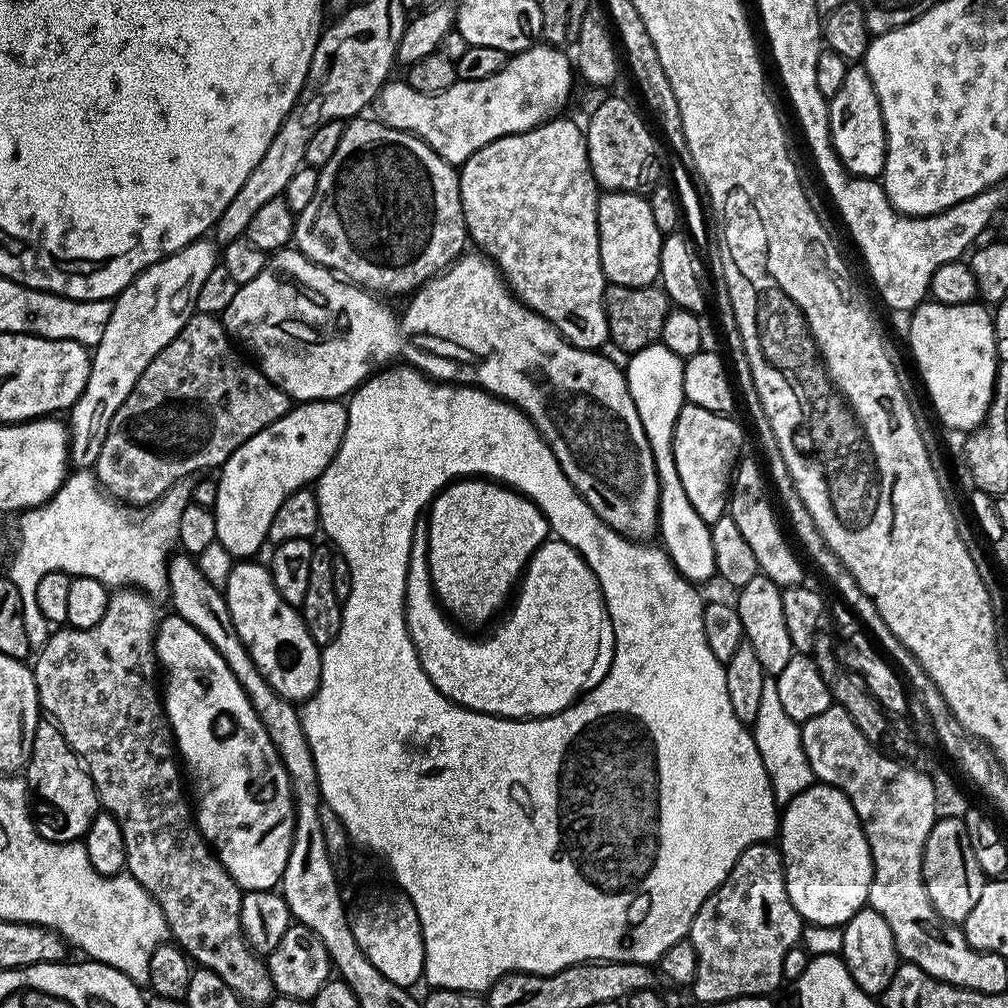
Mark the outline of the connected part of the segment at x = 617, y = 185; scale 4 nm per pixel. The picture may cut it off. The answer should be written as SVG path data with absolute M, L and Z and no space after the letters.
M620 96L604 99L585 125L587 158L592 176L603 191L649 193L659 183L656 140L643 118Z

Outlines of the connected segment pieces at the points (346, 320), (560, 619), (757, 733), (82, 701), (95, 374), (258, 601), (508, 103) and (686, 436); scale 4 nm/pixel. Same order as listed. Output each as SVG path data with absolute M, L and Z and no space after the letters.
M289 246L273 252L269 255L268 265L258 274L258 278L253 278L251 282L246 282L240 286L238 294L234 294L230 306L222 313L224 329L227 330L233 341L245 344L252 348L255 363L258 365L264 377L270 382L274 382L278 387L284 389L284 393L296 402L306 400L340 400L356 391L374 370L381 366L391 365L393 362L404 361L409 368L417 368L423 372L429 380L433 382L443 382L445 384L466 384L484 389L492 396L497 396L499 400L507 400L516 408L521 408L532 420L532 425L540 431L540 436L550 446L554 458L560 463L560 468L566 474L566 478L576 488L576 493L618 534L622 534L627 540L638 540L648 542L657 535L660 523L660 487L658 486L658 474L654 466L654 454L650 454L650 442L642 430L642 422L638 418L638 410L634 406L634 398L630 398L627 375L612 360L600 356L599 351L587 348L575 348L565 340L560 333L546 318L542 318L534 310L530 310L521 300L516 299L511 288L504 283L504 277L500 275L500 269L483 254L476 256L461 255L452 261L440 275L417 288L411 293L408 305L404 308L400 320L387 308L385 301L379 295L367 292L365 288L360 288L357 284L349 284L347 280L331 272L328 268L318 266L314 262L307 260L302 253L297 252L295 247Z
M422 518L414 526L414 538L410 546L404 617L410 642L414 642L414 650L418 654L418 662L422 662L422 670L426 670L426 678L434 682L434 686L447 700L453 700L455 704L475 712L504 716L507 720L526 720L553 716L566 710L583 693L598 686L598 682L606 678L614 658L614 630L596 576L569 544L559 538L552 538L531 555L514 596L516 605L489 640L471 640L463 636L458 630L460 628L446 615L432 588L427 546L428 521Z
M765 679L762 686L762 702L758 709L758 718L750 728L756 740L758 754L762 754L762 766L766 766L766 774L770 778L772 793L777 805L789 804L798 794L812 787L814 777L812 767L806 758L806 750L802 746L800 724L786 710L782 710L782 701L778 699L778 686L775 679Z
M118 588L109 595L106 614L102 614L102 622L98 622L98 626L90 626L89 628L64 626L59 630L53 631L56 633L41 646L40 653L38 653L39 648L35 653L35 656L37 655L36 664L34 663L32 668L32 677L38 690L40 707L43 715L58 726L58 730L64 735L66 742L74 750L74 754L84 765L84 769L90 774L90 778L96 787L96 797L100 800L101 809L109 812L122 826L122 842L126 842L127 875L134 877L152 895L154 902L158 902L158 906L162 906L162 914L166 918L171 939L176 947L184 951L189 961L195 962L199 967L208 968L214 974L218 974L218 978L222 978L222 982L226 982L226 986L230 986L235 990L237 996L244 1001L245 1005L264 1004L264 1006L268 1006L271 1005L274 999L274 989L272 979L268 973L268 965L261 959L256 949L249 944L248 937L245 936L242 922L240 921L240 911L242 910L245 893L234 882L231 874L224 869L215 852L208 847L208 841L204 839L204 835L201 834L196 826L189 797L186 792L186 797L184 797L184 792L180 789L180 772L182 776L182 768L177 760L178 753L172 735L172 728L168 724L168 716L164 713L162 688L158 683L158 665L156 662L156 625L158 623L158 615L156 616L156 608L152 604L155 604L153 597L135 588Z
M201 238L145 268L115 297L110 322L106 322L106 331L102 333L102 342L95 344L91 353L92 365L90 378L86 380L86 390L82 390L78 402L72 404L72 417L66 420L70 429L68 459L73 469L88 470L95 465L98 454L102 454L102 442L106 442L110 422L114 422L114 414L118 414L118 406L122 406L122 402L130 398L130 390L134 390L138 378L142 378L142 370L146 370L146 366L154 362L156 355L166 346L170 346L170 342L174 342L177 334L184 329L188 319L196 312L196 299L202 285L206 283L210 270L217 267L217 245L211 239Z
M244 558L233 563L230 578L222 590L234 628L254 666L274 691L291 702L309 700L320 684L321 645L310 638L310 630L306 630L299 611L278 594L271 571L256 562L255 559Z
M537 42L525 52L515 53L505 62L502 70L498 70L498 74L490 74L490 78L481 80L457 80L454 86L450 86L450 90L442 90L438 94L422 94L411 88L403 79L393 79L380 89L374 101L374 108L380 111L378 119L381 124L417 136L422 142L429 144L446 163L459 166L482 146L503 136L529 132L545 120L555 117L556 110L572 92L572 76L574 80L574 64L565 49Z
M685 403L674 426L674 462L678 462L678 475L682 477L682 487L690 497L690 506L698 510L698 518L702 518L702 522L709 526L718 522L718 518L722 518L729 511L732 477L742 456L740 447L744 444L744 432L732 419L731 415L719 416L710 410L702 410L702 406Z

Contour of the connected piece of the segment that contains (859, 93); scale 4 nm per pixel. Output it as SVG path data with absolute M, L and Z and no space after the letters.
M863 66L849 67L846 78L842 78L838 94L834 94L828 101L828 121L832 149L838 154L844 169L852 176L879 177L884 170L886 154L884 119L878 94L874 94L874 86Z

